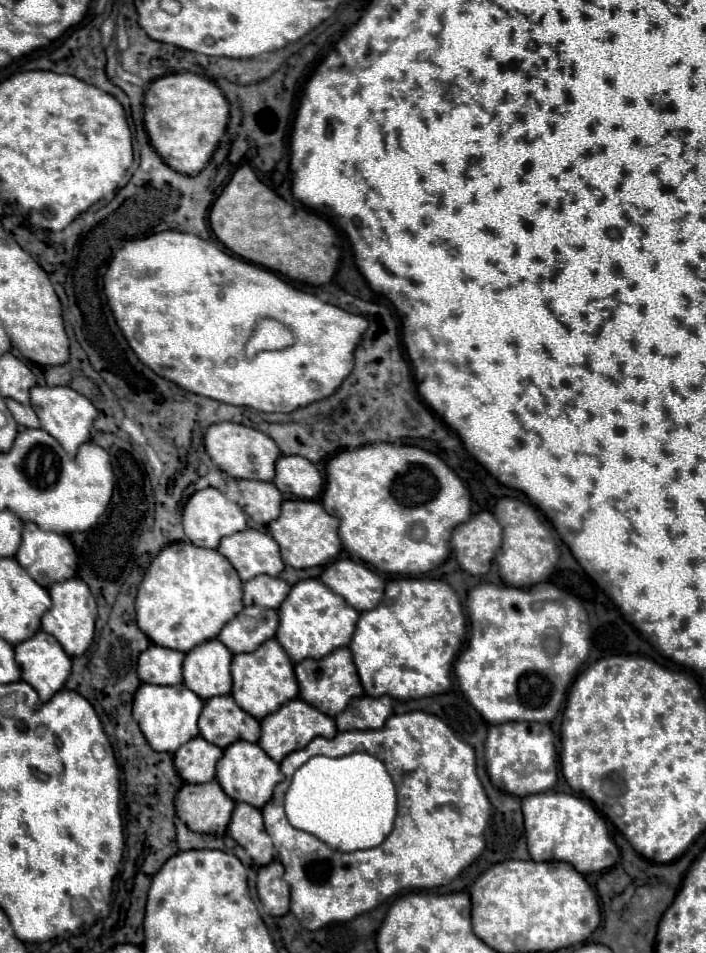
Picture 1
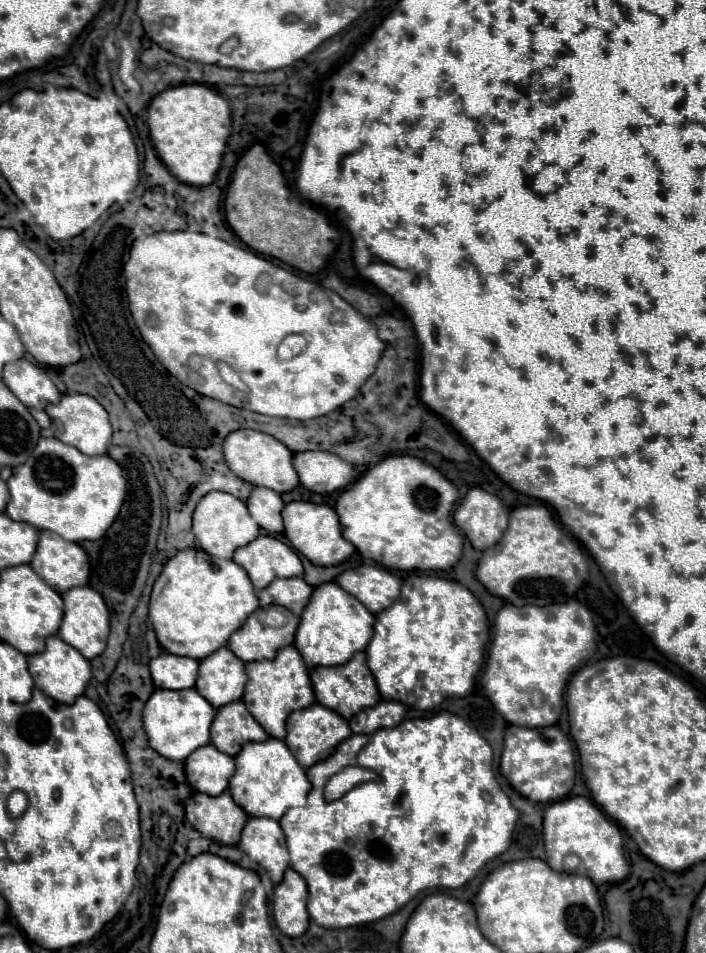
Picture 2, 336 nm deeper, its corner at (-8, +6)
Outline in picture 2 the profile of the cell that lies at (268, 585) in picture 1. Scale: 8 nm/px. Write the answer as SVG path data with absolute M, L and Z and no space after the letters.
M289 578L289 580L273 580L273 584L269 584L269 588L263 588L261 592L257 592L257 598L259 598L261 608L279 604L299 616L307 604L311 592L313 592L313 588L303 578Z

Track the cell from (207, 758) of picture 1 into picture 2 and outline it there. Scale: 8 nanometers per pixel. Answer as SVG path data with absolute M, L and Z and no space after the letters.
M205 744L185 760L185 774L195 792L217 796L227 790L227 782L235 772L231 756L219 752L213 744Z

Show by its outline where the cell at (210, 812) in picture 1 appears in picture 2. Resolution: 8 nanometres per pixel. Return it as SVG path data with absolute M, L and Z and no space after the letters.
M227 790L219 796L195 792L189 798L189 804L185 804L185 816L203 836L227 846L239 842L241 828L247 822L245 810L233 802Z

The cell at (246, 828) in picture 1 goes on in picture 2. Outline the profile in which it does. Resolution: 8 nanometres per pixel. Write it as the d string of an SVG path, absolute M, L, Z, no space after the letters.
M251 816L241 832L239 846L249 854L251 860L269 872L275 884L281 882L283 872L289 866L289 852L277 820Z

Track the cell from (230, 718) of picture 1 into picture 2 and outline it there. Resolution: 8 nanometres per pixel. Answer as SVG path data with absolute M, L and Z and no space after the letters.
M243 700L221 706L211 724L211 744L229 756L235 756L245 742L261 742L267 738L269 734L249 714Z

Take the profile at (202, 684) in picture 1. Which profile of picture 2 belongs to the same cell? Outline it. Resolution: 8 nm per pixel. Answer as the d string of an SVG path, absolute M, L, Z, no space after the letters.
M221 646L217 652L201 660L197 692L209 700L215 708L221 708L243 696L247 684L245 664L239 660L227 646Z

